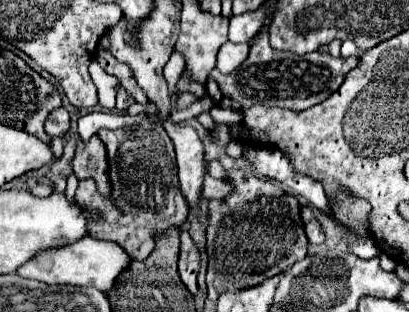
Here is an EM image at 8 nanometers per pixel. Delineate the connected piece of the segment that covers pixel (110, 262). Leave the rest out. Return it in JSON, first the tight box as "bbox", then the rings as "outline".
{"bbox":[16,237,130,293],"outline":[[[82,237],[80,241],[64,245],[62,249],[40,249],[40,253],[36,253],[32,261],[26,261],[16,273],[20,277],[28,277],[48,285],[84,285],[96,287],[102,293],[106,293],[128,265],[130,257],[124,253],[124,249],[120,249],[120,245],[110,241],[98,241],[92,237]]]}

